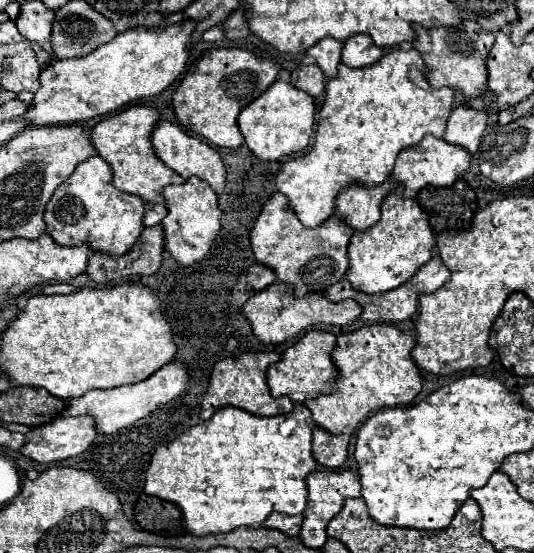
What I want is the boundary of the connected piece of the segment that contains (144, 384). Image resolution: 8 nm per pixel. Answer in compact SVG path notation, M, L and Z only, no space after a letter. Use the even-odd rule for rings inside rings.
M170 362L156 370L148 380L142 380L138 384L118 386L110 390L88 390L80 398L72 398L66 402L66 408L60 412L60 416L92 416L94 428L98 434L112 434L122 428L132 426L136 420L148 416L154 412L160 404L166 404L174 398L178 398L188 386L188 368L178 362Z

